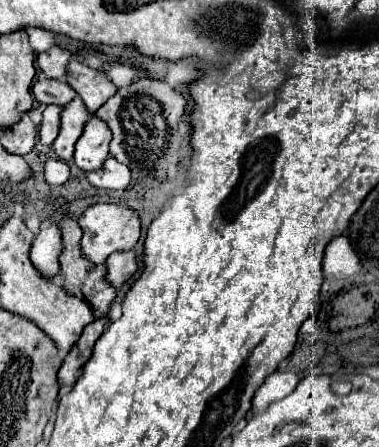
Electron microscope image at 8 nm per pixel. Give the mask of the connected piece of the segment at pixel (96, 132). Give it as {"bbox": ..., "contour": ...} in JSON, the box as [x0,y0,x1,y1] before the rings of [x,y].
{"bbox":[74,115,112,171],"contour":[[[90,115],[90,119],[84,125],[84,133],[76,143],[76,153],[74,153],[74,163],[82,171],[96,171],[102,167],[102,163],[108,157],[108,145],[112,141],[112,133],[108,125],[96,117]]]}

